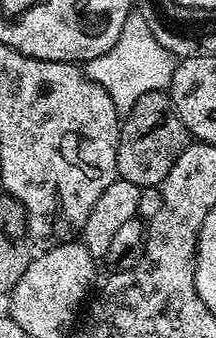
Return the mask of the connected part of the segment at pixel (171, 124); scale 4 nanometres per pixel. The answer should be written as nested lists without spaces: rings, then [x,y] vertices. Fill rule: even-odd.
[[[166,92],[141,95],[137,103],[125,114],[125,120],[119,127],[117,143],[117,171],[122,180],[137,183],[140,189],[162,186],[169,175],[177,155],[185,151],[189,144],[189,134],[185,123],[177,115],[170,96]]]

